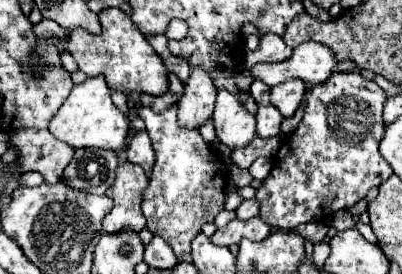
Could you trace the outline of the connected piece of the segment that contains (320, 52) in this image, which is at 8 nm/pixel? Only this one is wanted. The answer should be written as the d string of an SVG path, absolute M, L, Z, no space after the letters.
M309 40L297 46L291 58L277 64L255 64L251 66L251 76L265 82L267 86L277 86L291 78L301 78L303 82L325 82L337 70L337 58L329 46Z

